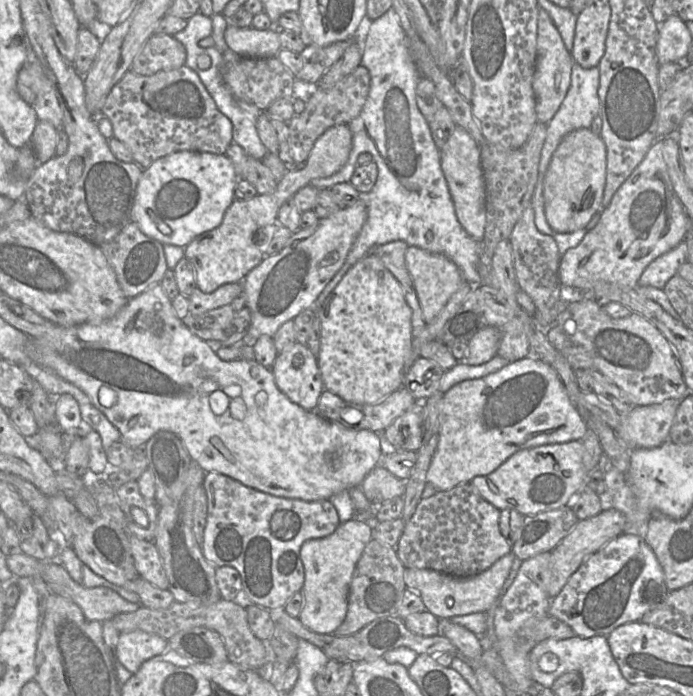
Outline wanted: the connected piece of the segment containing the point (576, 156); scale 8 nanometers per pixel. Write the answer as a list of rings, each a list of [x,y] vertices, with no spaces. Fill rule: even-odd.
[[[590,128],[566,134],[552,154],[543,179],[544,212],[549,226],[558,233],[586,227],[601,203],[606,182],[606,146]]]

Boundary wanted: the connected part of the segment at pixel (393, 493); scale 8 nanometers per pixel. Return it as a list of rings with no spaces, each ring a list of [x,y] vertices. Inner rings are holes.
[[[381,464],[372,469],[361,484],[367,500],[374,508],[405,493],[405,481],[392,475]]]

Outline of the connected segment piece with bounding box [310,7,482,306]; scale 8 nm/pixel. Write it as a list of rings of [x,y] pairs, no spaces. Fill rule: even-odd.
[[[393,7],[379,18],[367,21],[363,32],[361,65],[370,73],[370,90],[360,112],[349,124],[352,133],[352,149],[346,164],[335,174],[310,181],[317,189],[329,189],[332,186],[350,182],[357,167],[357,158],[367,152],[373,156],[378,168],[378,176],[372,190],[363,195],[367,207],[367,219],[354,241],[347,258],[319,294],[315,305],[320,306],[335,289],[347,271],[376,246],[392,241],[404,241],[408,246],[415,246],[431,253],[440,253],[453,261],[459,268],[464,282],[481,285],[478,263],[481,257],[481,243],[475,241],[459,223],[449,192],[448,184],[441,168],[440,150],[434,143],[427,120],[422,115],[416,102],[416,86],[421,77],[407,47],[407,35],[400,25],[400,19]]]

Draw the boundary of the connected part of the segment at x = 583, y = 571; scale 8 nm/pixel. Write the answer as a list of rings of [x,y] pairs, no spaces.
[[[623,533],[584,560],[562,590],[551,599],[548,615],[569,625],[575,635],[582,638],[608,636],[623,624],[641,620],[647,612],[664,601],[668,592],[663,569],[644,538]]]

